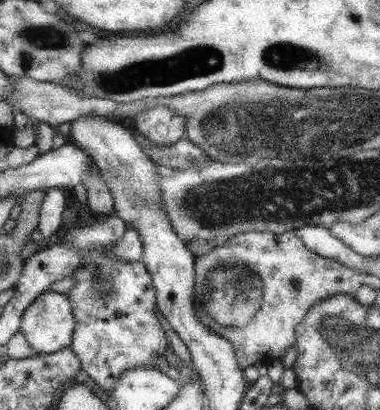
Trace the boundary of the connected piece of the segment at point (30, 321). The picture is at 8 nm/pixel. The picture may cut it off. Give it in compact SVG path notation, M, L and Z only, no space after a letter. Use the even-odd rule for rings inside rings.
M49 289L38 295L37 299L27 308L22 317L20 332L25 335L36 353L52 354L72 345L76 320L70 297Z

